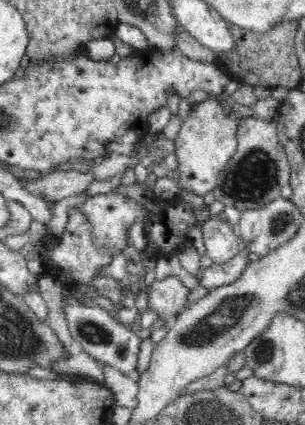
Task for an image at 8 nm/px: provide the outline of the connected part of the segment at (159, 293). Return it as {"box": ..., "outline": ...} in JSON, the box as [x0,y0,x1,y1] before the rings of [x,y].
{"box":[148,276,189,321],"outline":[[[168,276],[162,280],[150,282],[148,288],[148,309],[154,310],[158,319],[167,321],[177,318],[187,305],[189,289],[184,287],[180,279]]]}

